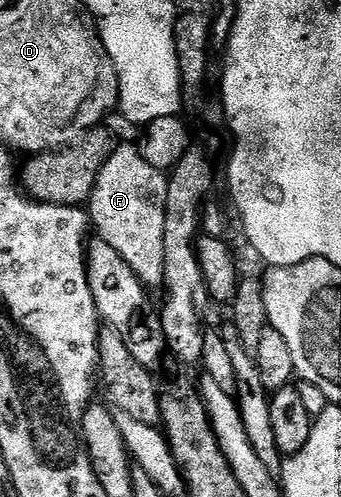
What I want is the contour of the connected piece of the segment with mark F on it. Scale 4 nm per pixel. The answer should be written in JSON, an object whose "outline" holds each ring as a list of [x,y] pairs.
{"outline":[[[134,143],[115,144],[108,163],[100,171],[88,202],[88,216],[97,236],[106,241],[132,267],[147,287],[162,285],[164,279],[164,207],[168,177],[148,163]]]}

